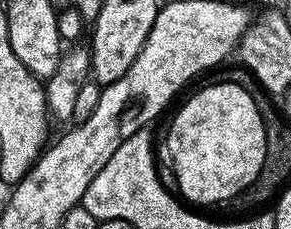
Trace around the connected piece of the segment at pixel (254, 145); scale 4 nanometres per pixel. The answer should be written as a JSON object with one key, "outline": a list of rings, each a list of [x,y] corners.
{"outline":[[[224,81],[213,87],[199,87],[196,90],[176,111],[171,121],[171,130],[167,133],[167,153],[171,156],[171,169],[179,184],[178,192],[184,202],[195,207],[219,205],[222,201],[234,202],[239,194],[254,183],[265,163],[265,123],[261,119],[261,111],[257,111],[255,93]]]}

